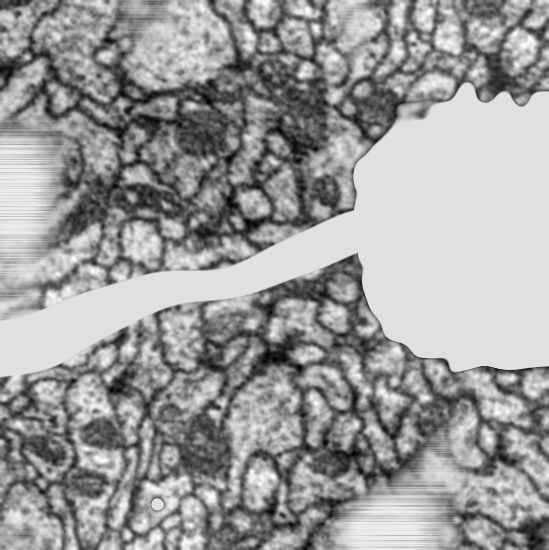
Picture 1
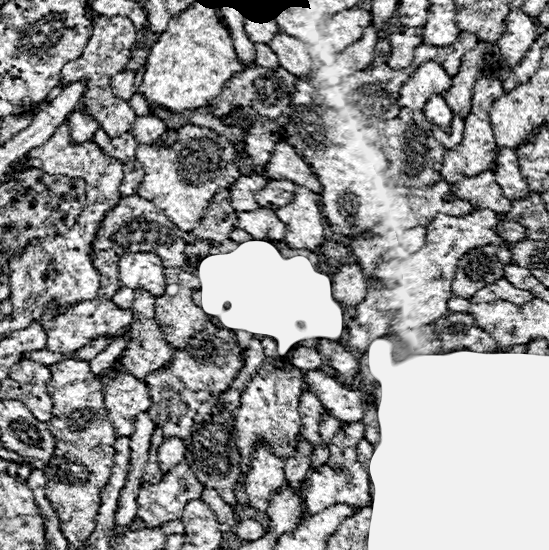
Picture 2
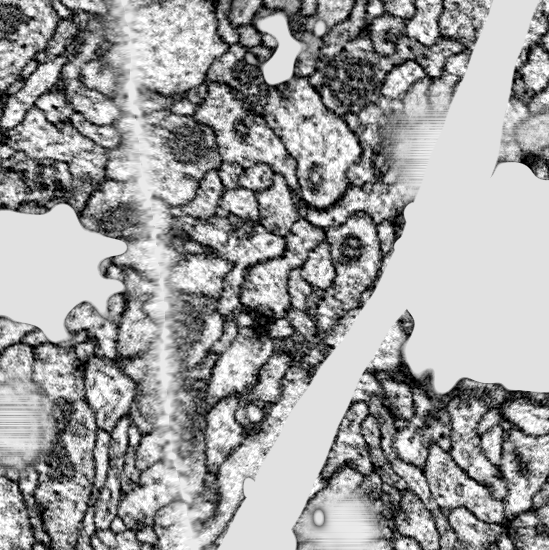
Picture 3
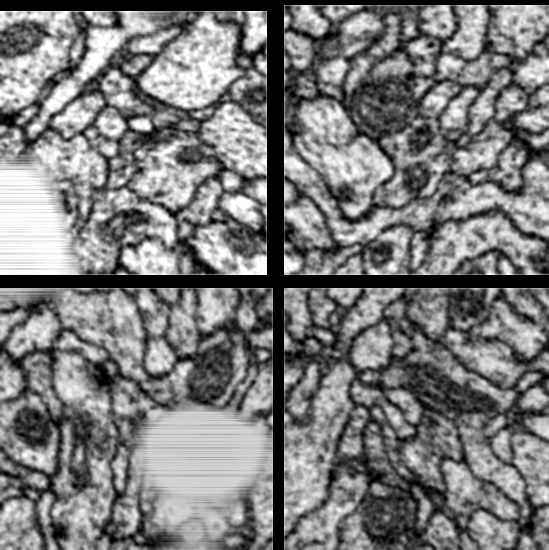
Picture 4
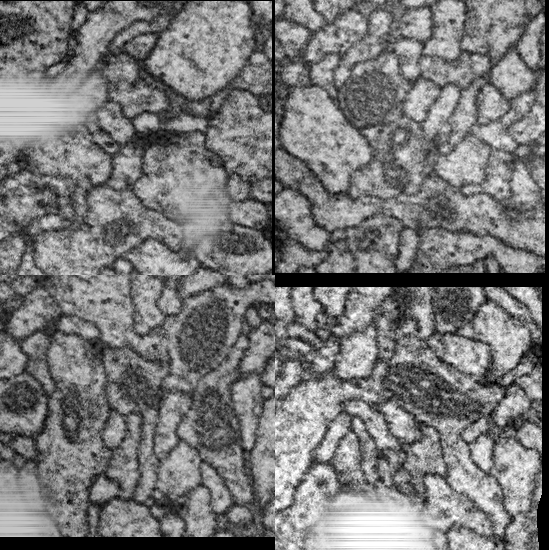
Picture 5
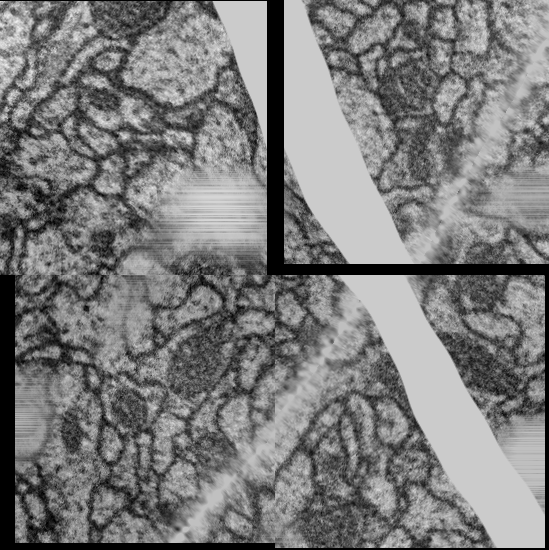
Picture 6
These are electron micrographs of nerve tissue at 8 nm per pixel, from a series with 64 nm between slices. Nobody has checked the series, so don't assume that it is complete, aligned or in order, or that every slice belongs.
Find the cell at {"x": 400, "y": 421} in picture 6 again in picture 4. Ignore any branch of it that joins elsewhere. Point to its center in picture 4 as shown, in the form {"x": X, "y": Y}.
{"x": 411, "y": 407}

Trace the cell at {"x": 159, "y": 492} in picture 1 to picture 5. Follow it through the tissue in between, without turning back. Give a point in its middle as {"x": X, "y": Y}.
{"x": 181, "y": 471}

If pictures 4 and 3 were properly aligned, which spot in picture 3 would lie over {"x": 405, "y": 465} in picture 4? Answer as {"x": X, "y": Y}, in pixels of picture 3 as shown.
{"x": 396, "y": 457}

